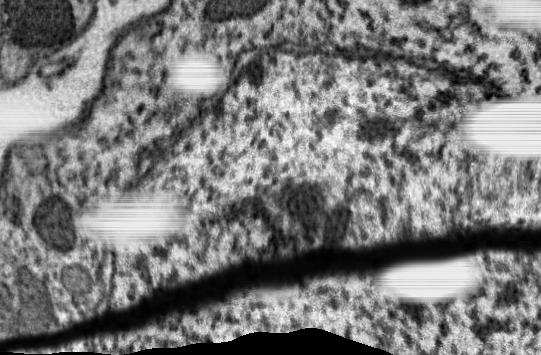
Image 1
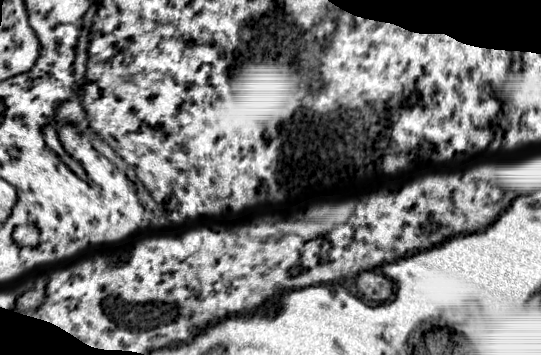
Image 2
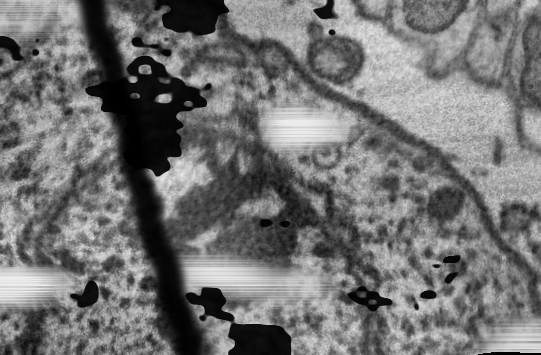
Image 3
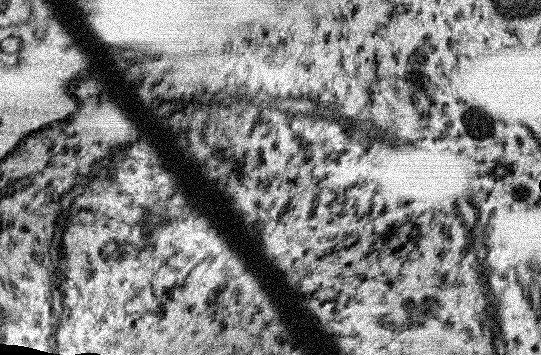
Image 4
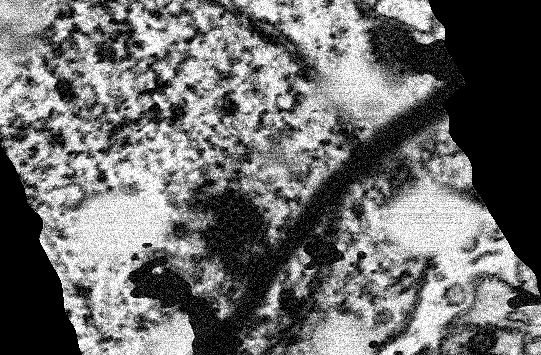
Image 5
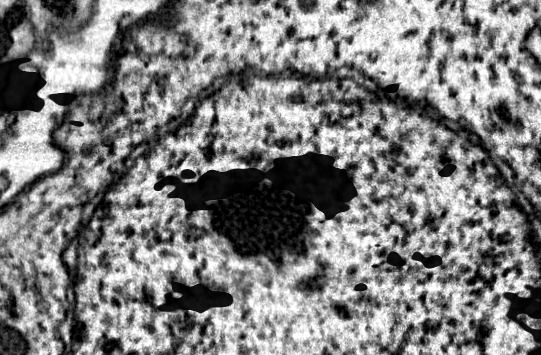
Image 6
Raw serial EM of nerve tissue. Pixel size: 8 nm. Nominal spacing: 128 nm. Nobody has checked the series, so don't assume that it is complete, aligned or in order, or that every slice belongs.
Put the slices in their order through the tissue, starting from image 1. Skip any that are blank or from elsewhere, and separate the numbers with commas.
1, 5, 6, 4, 2, 3

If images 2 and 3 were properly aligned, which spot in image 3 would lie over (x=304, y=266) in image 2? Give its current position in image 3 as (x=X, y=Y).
(x=262, y=63)

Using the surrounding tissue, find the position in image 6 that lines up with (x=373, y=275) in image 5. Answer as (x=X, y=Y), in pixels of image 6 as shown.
(x=129, y=86)

